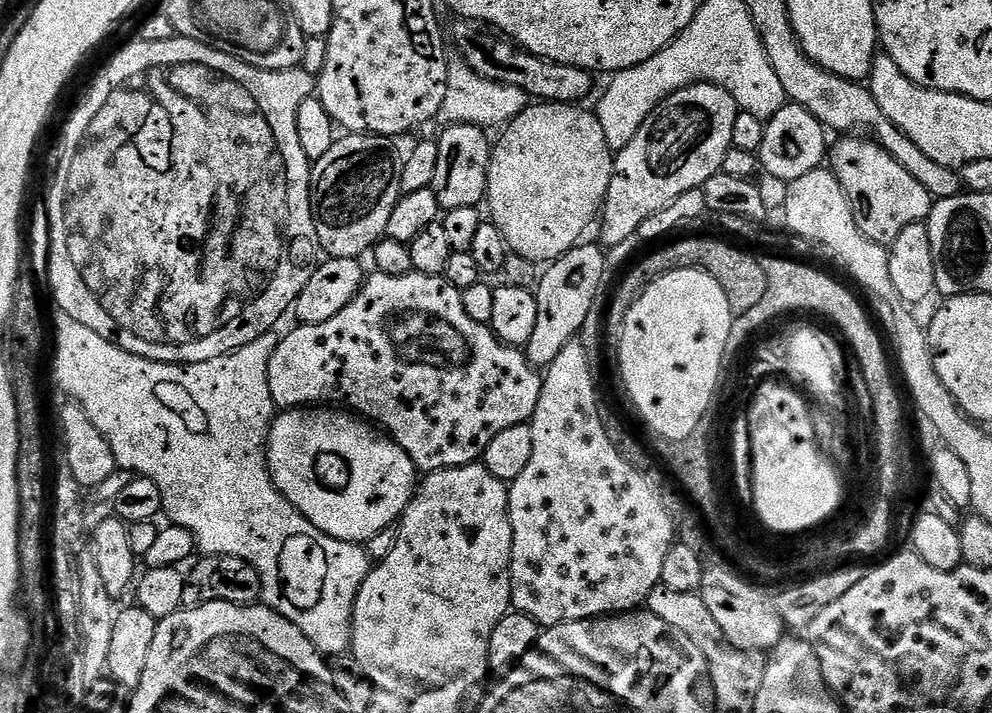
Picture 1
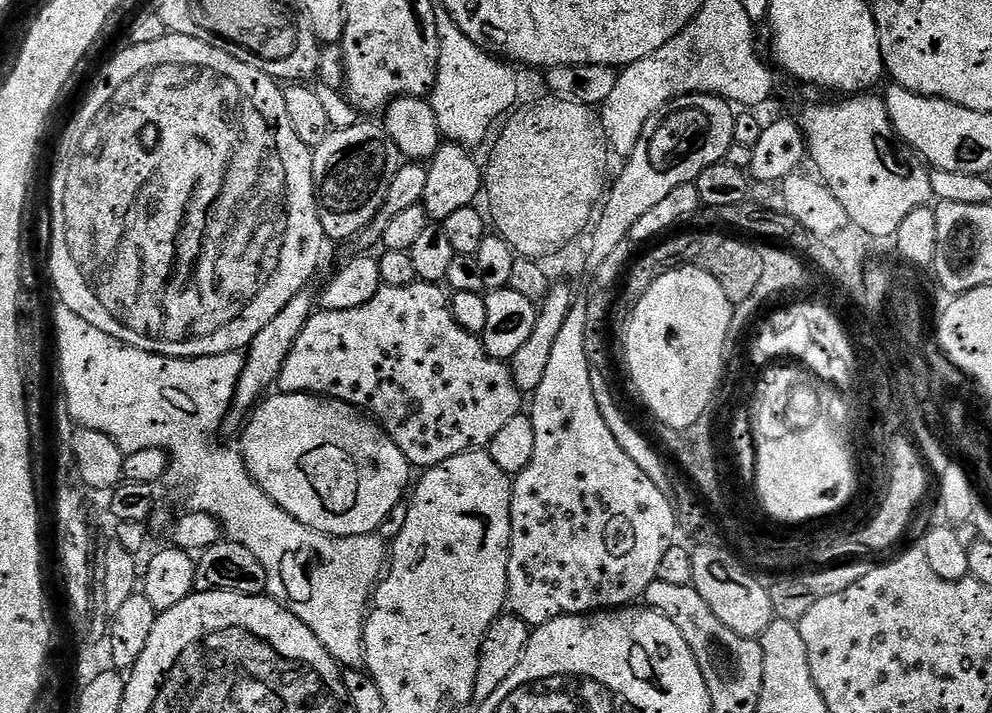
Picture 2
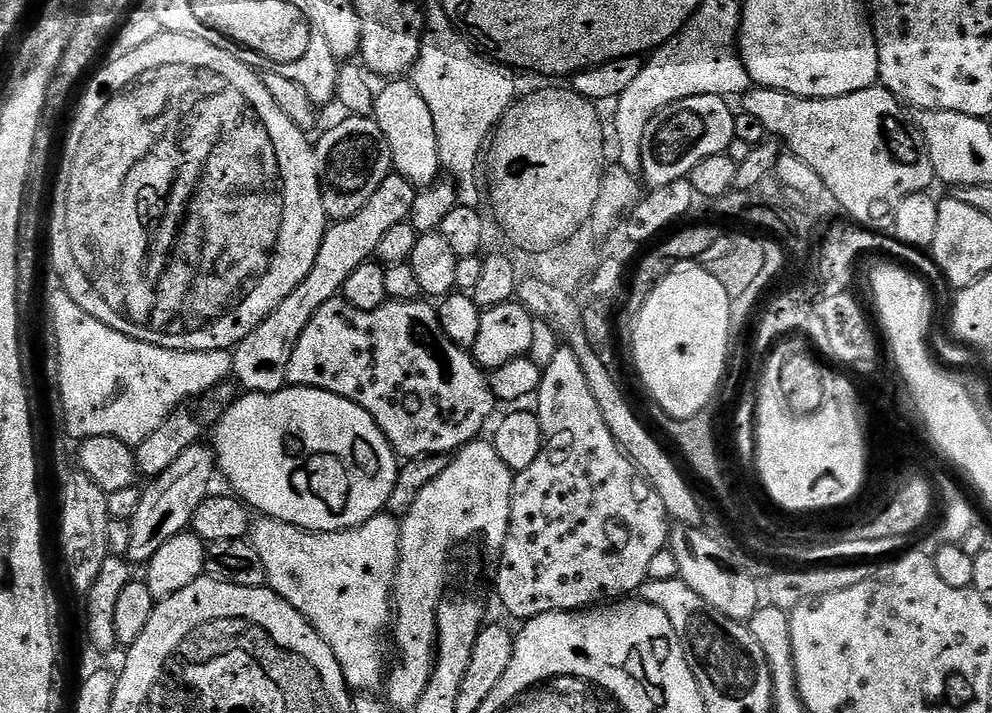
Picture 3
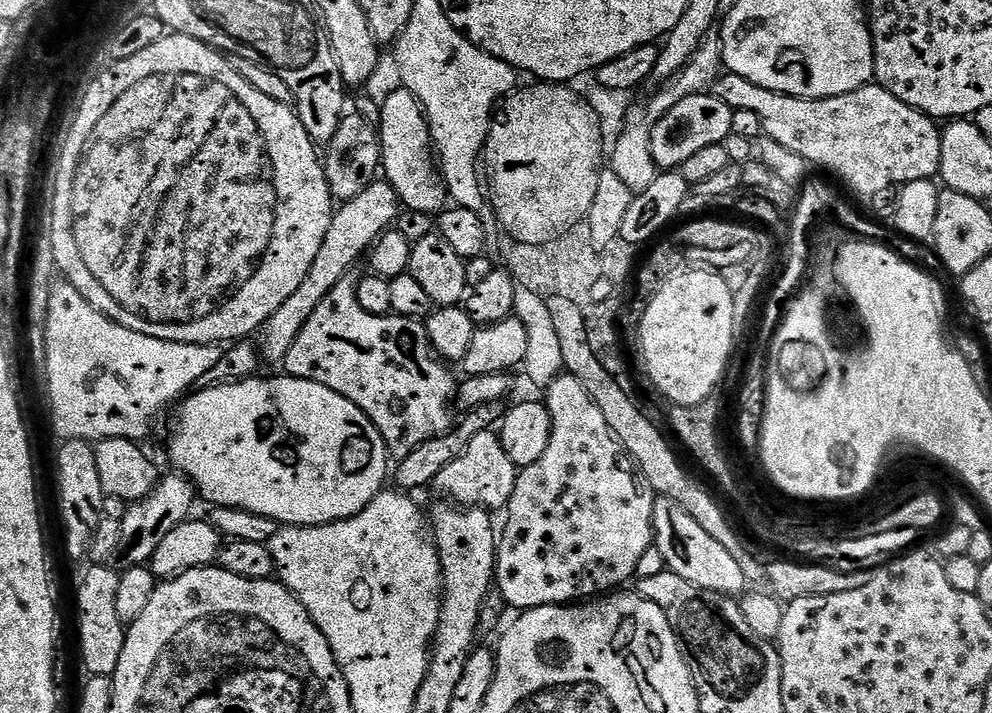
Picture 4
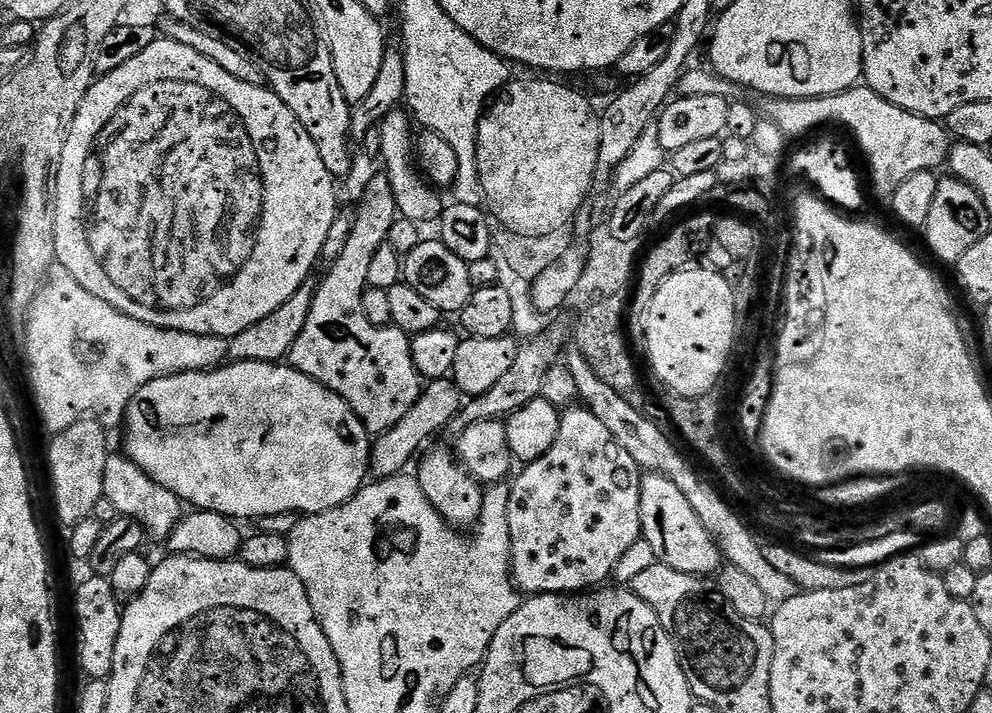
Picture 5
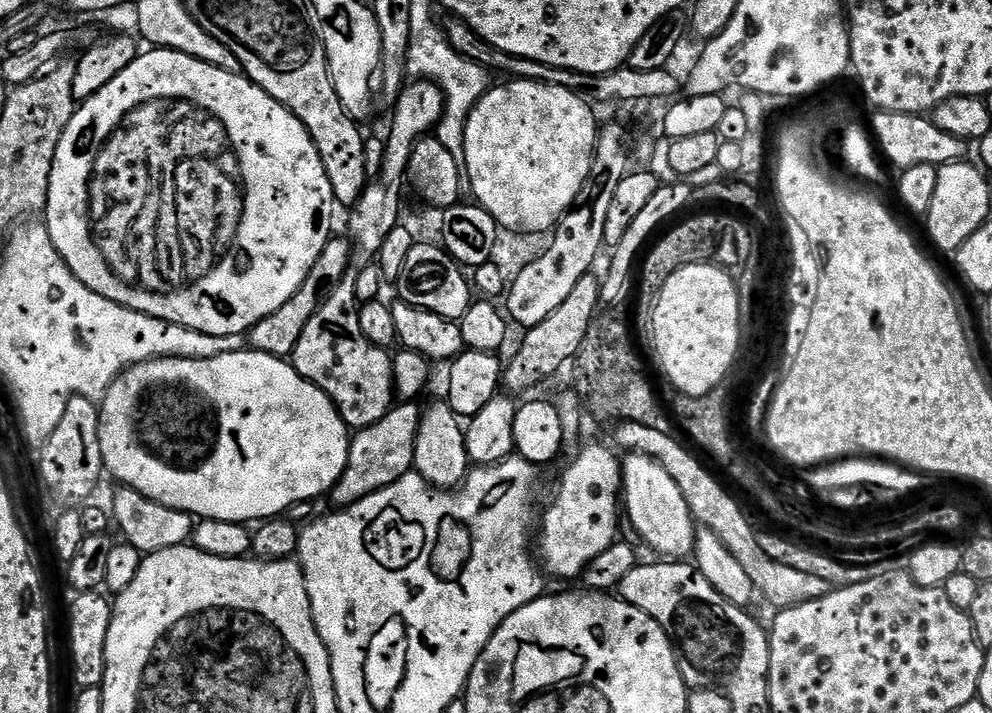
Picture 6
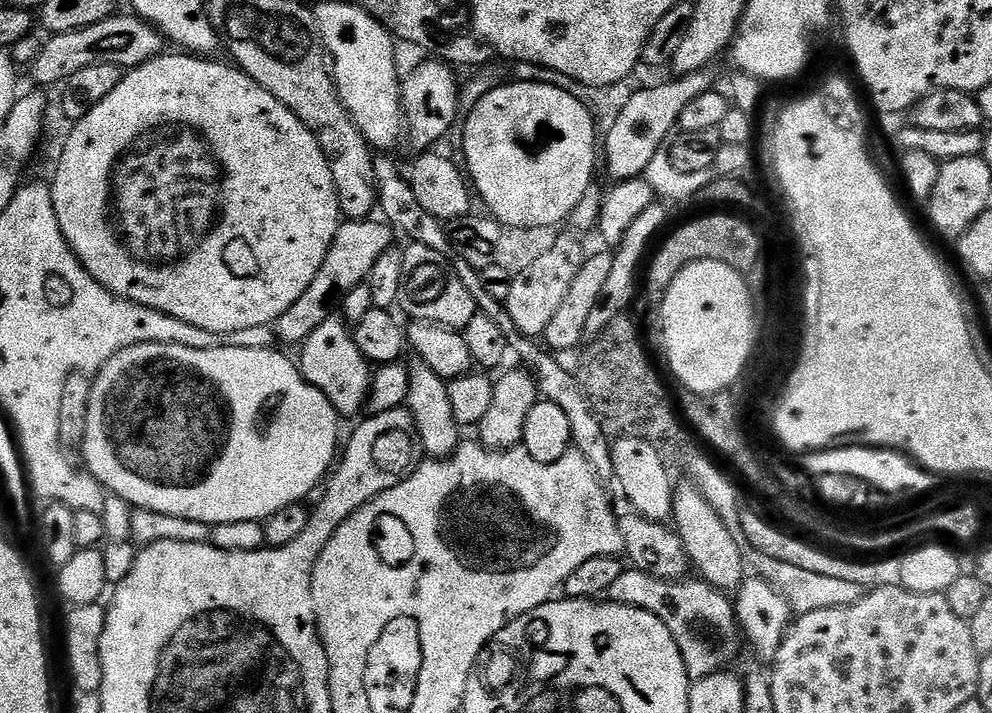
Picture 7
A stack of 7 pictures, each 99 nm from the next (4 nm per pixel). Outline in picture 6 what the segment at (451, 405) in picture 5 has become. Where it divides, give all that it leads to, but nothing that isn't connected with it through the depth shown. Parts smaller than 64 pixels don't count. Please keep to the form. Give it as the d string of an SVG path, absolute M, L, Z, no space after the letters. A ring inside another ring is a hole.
M416 402L397 403L392 411L386 414L386 418L382 418L374 426L359 429L351 437L348 447L348 466L343 478L330 493L330 499L336 503L337 509L346 510L362 498L390 486L407 472L413 471L416 435L420 430L422 417L420 406Z

